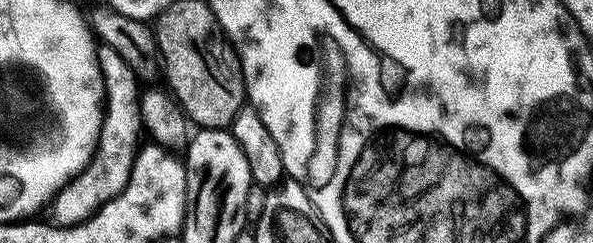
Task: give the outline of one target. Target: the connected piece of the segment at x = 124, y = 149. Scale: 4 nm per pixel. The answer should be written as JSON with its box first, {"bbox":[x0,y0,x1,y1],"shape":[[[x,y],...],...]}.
{"bbox":[52,47,144,227],"shape":[[[98,47],[98,64],[102,69],[102,79],[106,82],[106,101],[102,119],[102,132],[98,138],[98,148],[94,158],[64,190],[52,200],[53,222],[59,227],[74,227],[85,219],[91,219],[108,201],[115,199],[125,189],[130,180],[134,159],[140,150],[138,138],[143,138],[144,128],[140,113],[140,81],[132,69],[111,47]]]}

